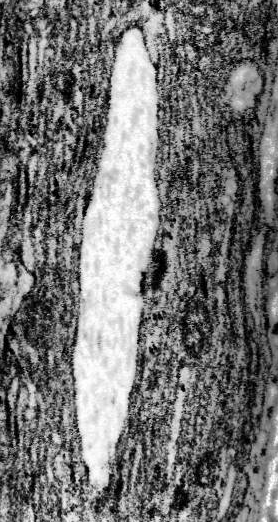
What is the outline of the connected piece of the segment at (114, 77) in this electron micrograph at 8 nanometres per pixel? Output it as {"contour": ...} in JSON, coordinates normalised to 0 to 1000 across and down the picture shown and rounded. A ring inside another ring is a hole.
{"contour":[[[493,42],[457,46],[457,54],[435,61],[435,69],[428,69],[428,77],[414,84],[414,111],[406,111],[392,172],[385,172],[385,234],[378,234],[378,245],[371,245],[363,272],[371,272],[371,284],[363,284],[356,307],[349,307],[342,341],[335,341],[335,356],[327,356],[327,368],[320,368],[320,379],[313,379],[299,429],[291,429],[291,467],[284,467],[284,605],[277,605],[270,655],[263,659],[263,674],[255,674],[255,705],[263,728],[270,728],[270,820],[277,820],[277,847],[263,851],[263,877],[270,877],[263,908],[270,912],[299,912],[299,921],[320,921],[317,929],[291,929],[299,931],[299,958],[313,956],[331,966],[349,966],[345,969],[367,966],[381,956],[385,935],[399,927],[406,889],[421,881],[421,854],[428,854],[435,831],[450,824],[464,824],[468,818],[471,784],[482,766],[478,747],[507,722],[514,695],[514,665],[504,657],[507,625],[518,615],[514,594],[525,586],[514,538],[529,510],[550,498],[550,467],[558,467],[558,456],[565,456],[572,410],[579,410],[579,383],[572,383],[565,333],[558,333],[558,310],[565,310],[572,276],[579,276],[572,272],[565,126],[536,111],[536,96],[529,96],[529,84],[522,84],[522,65],[514,65],[514,54]]]}

